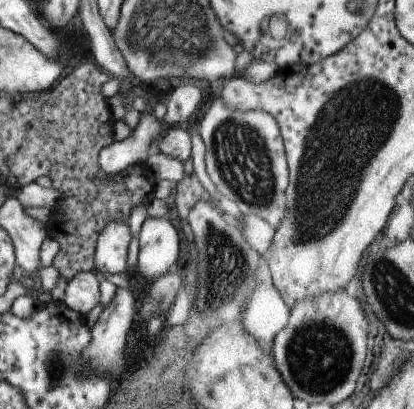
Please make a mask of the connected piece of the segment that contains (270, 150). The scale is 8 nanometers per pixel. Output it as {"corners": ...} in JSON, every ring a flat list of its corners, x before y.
{"corners":[[221,97,214,100,197,128,207,144,209,176,221,194,235,200,243,214,255,214,257,208,257,214,277,228,284,217,288,188,288,171,277,122,265,110,241,112,228,109,225,104]]}

